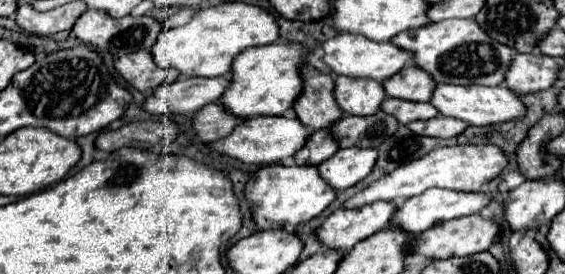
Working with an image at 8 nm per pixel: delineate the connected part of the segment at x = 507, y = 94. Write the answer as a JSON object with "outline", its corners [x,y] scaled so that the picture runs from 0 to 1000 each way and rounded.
{"outline":[[[773,310],[763,376],[788,427],[827,442],[830,456],[880,456],[894,442],[915,442],[929,427],[926,369],[897,318],[858,318],[858,310]]]}

